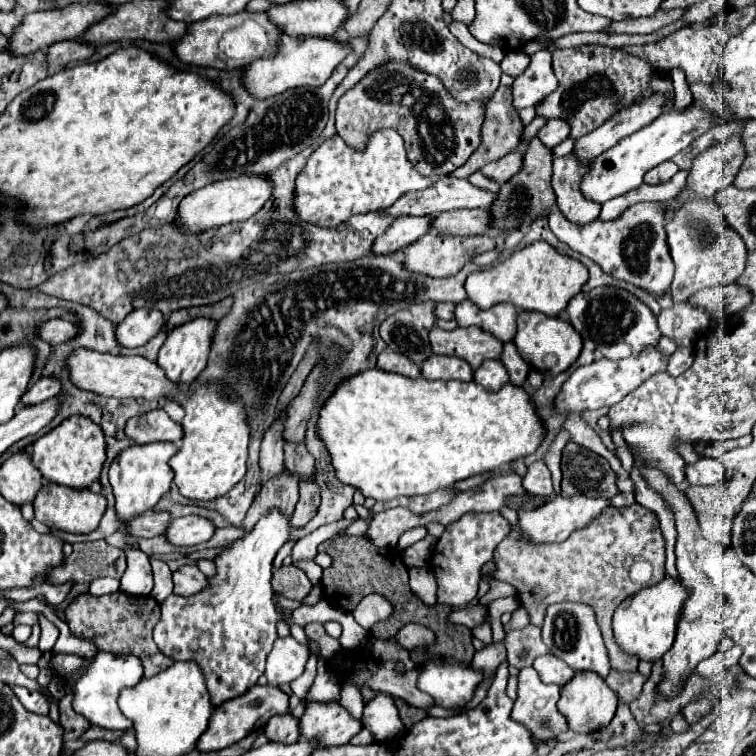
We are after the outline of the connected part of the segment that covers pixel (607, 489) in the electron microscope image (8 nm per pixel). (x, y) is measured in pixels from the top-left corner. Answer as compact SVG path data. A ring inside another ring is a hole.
M568 443L562 453L562 495L592 495L592 497L614 497L618 493L616 473L608 461L576 443Z

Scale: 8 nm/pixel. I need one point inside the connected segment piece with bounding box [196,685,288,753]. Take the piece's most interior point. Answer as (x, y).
(234, 719)

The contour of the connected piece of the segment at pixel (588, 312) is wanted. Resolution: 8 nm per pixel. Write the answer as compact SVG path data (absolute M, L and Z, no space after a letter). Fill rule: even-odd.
M596 287L588 293L578 293L568 303L566 313L582 339L592 341L596 351L608 359L636 355L636 351L642 351L642 347L656 345L662 335L656 323L656 315L650 311L650 307L622 287Z

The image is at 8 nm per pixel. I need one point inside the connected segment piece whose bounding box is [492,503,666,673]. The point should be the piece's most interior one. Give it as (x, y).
(623, 551)

